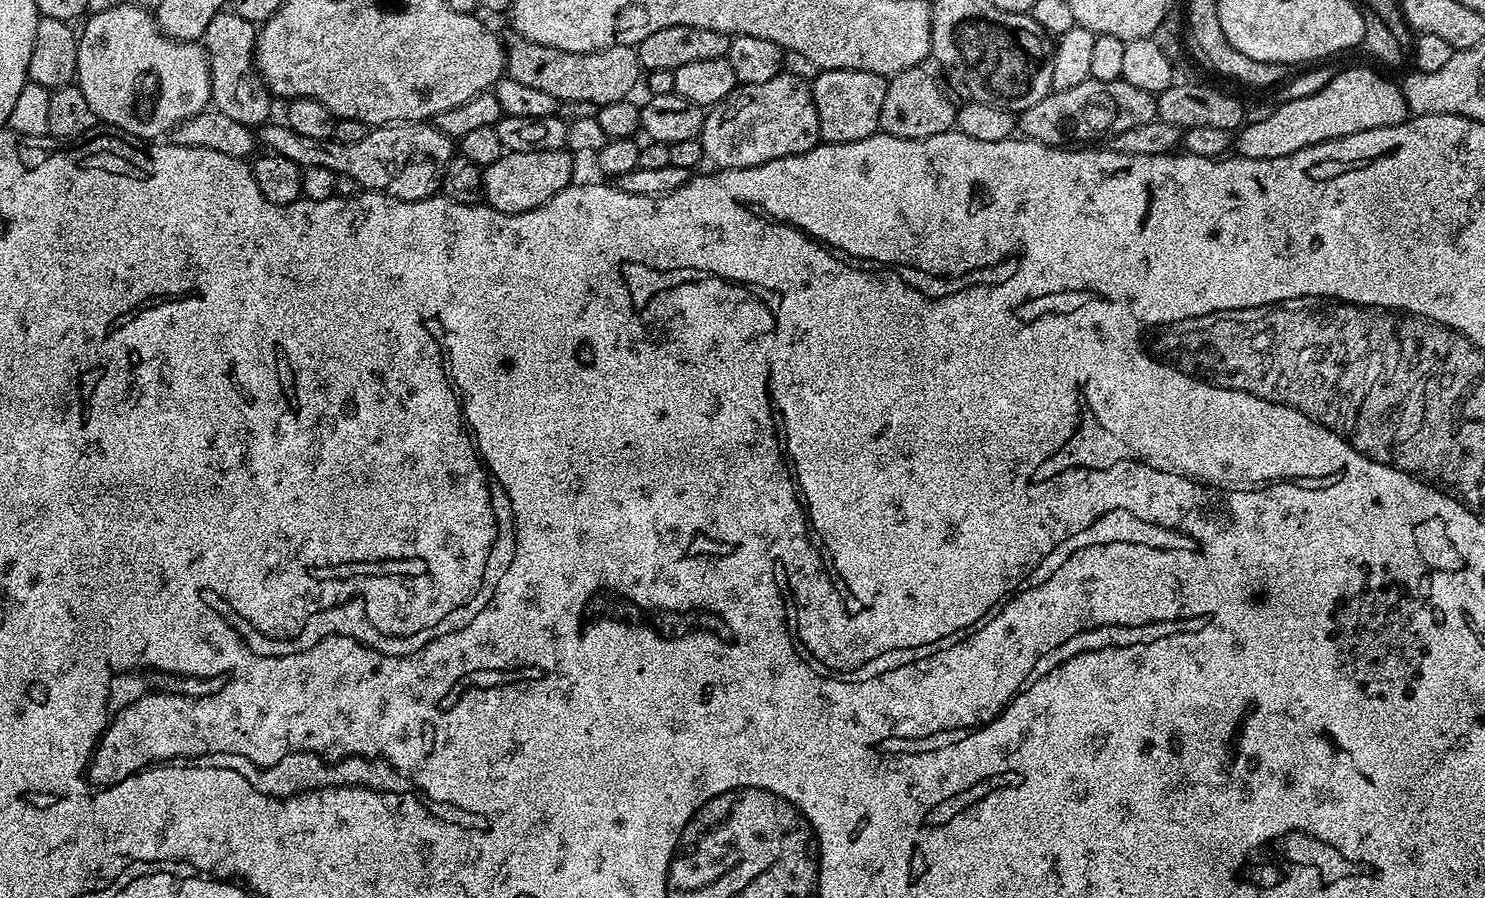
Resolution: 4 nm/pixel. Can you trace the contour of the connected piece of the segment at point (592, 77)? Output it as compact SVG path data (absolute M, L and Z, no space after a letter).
M514 31L507 35L502 40L507 79L543 90L557 102L573 100L576 104L599 106L627 100L633 95L631 92L635 90L636 83L639 80L641 83L642 69L636 49L631 44L615 44L597 52L567 52L530 42Z

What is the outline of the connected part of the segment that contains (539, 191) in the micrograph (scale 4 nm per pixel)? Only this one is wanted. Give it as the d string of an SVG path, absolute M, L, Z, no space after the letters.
M538 150L537 152L505 152L498 162L490 162L483 168L483 199L489 208L513 216L542 206L554 194L573 183L573 153L568 150Z

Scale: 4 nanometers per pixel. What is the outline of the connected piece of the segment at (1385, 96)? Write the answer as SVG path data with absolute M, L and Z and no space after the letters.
M1348 68L1328 80L1317 92L1309 96L1296 96L1285 104L1280 104L1269 116L1261 120L1249 119L1235 133L1235 155L1246 158L1282 158L1286 154L1294 154L1294 150L1302 150L1306 146L1314 146L1322 142L1330 142L1338 138L1346 138L1350 134L1358 134L1362 130L1378 130L1386 126L1394 126L1409 119L1410 113L1406 106L1403 87L1384 76L1379 76L1372 68Z

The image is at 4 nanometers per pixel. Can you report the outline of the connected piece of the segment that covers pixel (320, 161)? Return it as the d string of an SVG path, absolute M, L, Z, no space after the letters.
M269 122L259 125L258 140L264 144L269 153L290 158L301 168L310 166L326 166L326 170L334 170L337 176L350 175L355 181L361 184L364 190L386 190L388 195L399 200L425 200L427 196L435 196L441 191L444 183L444 171L448 163L452 161L454 155L453 141L445 132L440 132L428 122L401 122L399 124L389 124L387 126L373 127L362 138L362 142L350 142L343 144L335 138L331 140L319 140L318 138L305 138L302 134L294 134L290 130L287 122Z

